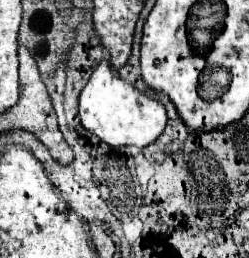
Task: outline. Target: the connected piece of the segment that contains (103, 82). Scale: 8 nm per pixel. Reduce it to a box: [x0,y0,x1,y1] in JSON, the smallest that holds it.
[79,60,167,148]

